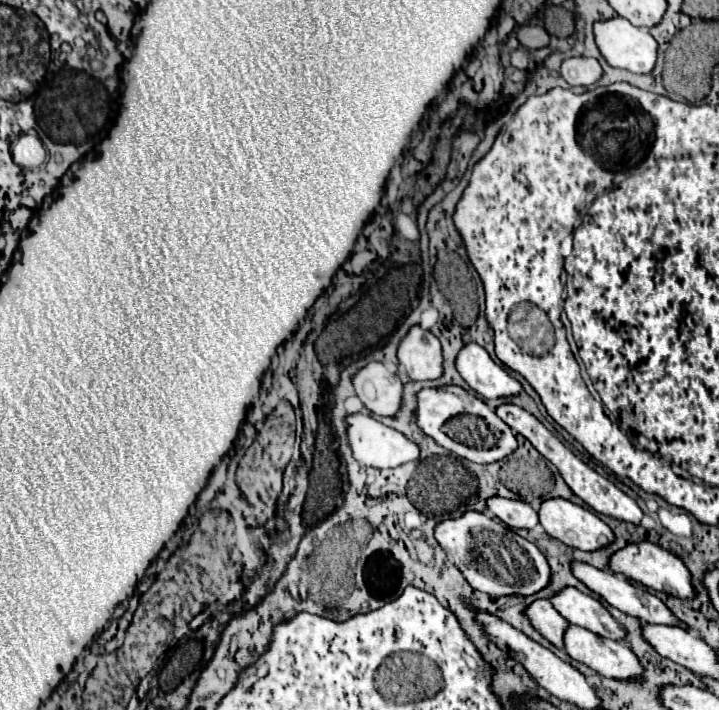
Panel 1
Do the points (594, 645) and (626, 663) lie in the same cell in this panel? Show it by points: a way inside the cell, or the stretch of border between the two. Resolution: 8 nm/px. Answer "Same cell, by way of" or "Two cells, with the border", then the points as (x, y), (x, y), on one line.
Same cell, by way of (621, 671)

